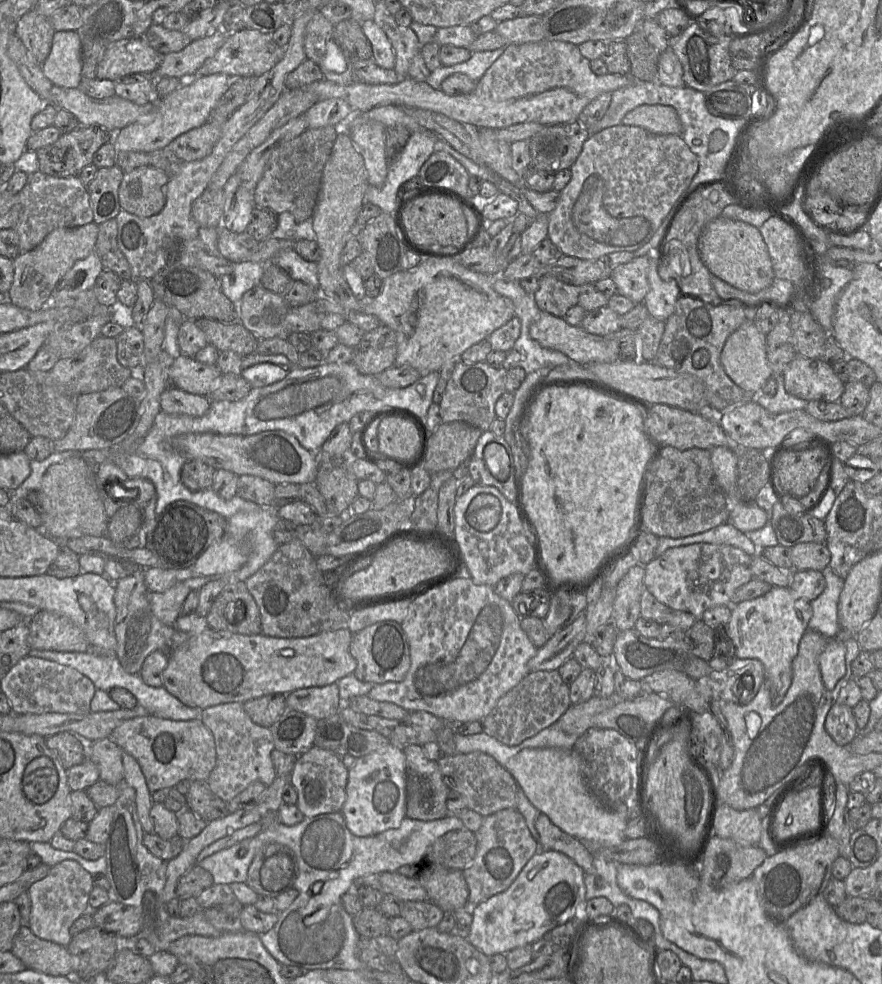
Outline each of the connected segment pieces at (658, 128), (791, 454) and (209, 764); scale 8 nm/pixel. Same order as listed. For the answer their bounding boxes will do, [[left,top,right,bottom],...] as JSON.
[[621,105,682,135],[774,448,826,499],[111,715,216,793]]

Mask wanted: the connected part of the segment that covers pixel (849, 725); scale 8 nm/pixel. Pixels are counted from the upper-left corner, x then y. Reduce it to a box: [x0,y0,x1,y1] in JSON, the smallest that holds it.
[824,702,859,746]

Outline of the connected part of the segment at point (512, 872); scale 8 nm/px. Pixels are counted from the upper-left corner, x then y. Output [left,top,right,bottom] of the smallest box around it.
[462,808,537,910]

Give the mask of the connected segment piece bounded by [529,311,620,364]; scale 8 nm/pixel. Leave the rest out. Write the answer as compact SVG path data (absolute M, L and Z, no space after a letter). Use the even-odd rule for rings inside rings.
M541 311L529 328L530 337L542 347L559 351L578 364L610 363L620 359L618 344L609 338L586 332L580 326L569 325L562 317Z

